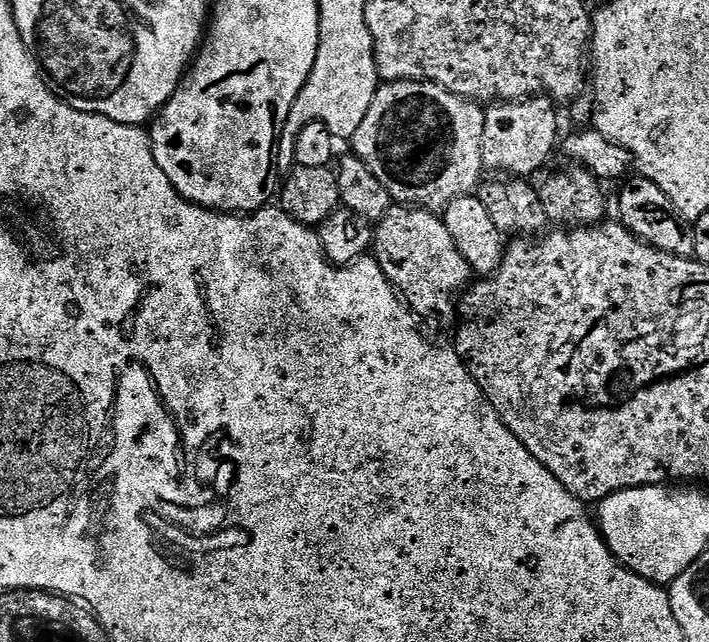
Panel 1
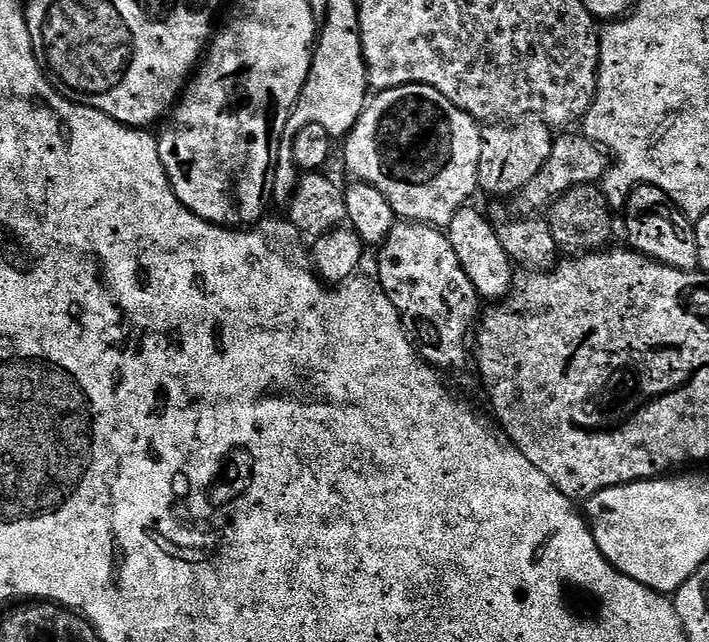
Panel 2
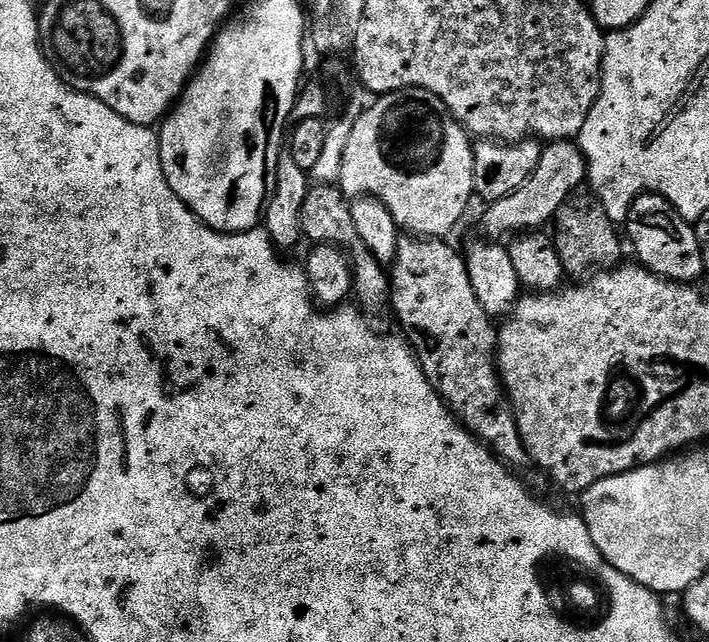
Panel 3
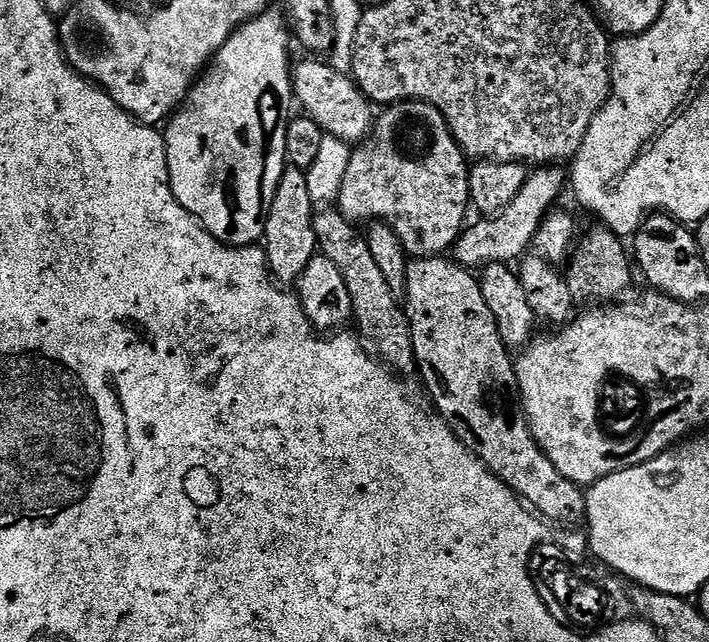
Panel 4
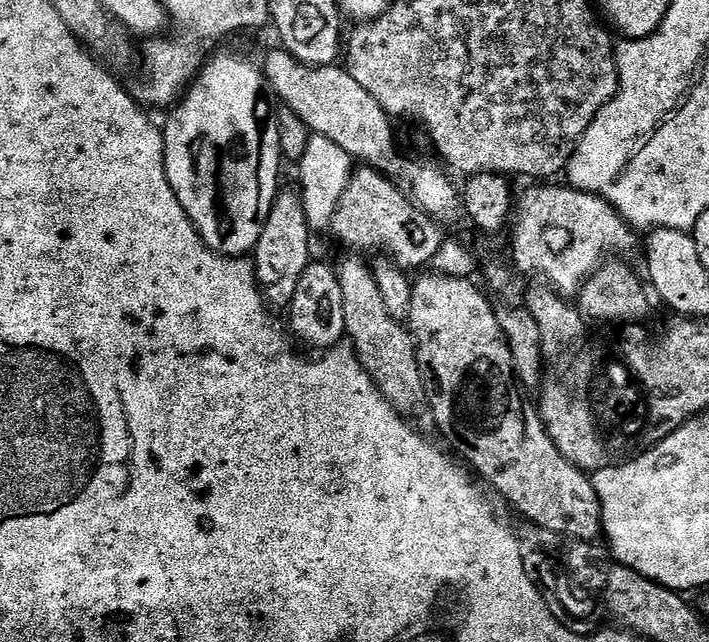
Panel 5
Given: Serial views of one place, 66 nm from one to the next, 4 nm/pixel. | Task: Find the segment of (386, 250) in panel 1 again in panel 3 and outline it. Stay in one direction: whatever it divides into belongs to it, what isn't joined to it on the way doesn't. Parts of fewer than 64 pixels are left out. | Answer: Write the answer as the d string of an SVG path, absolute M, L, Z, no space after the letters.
M404 238L401 239L397 246L396 260L390 265L390 279L391 279L391 311L396 311L396 316L409 328L412 332L421 332L422 335L428 339L428 344L416 344L414 351L417 360L419 360L422 370L428 375L432 385L436 388L436 393L441 396L444 403L448 405L453 416L468 429L477 439L487 444L492 450L493 456L497 460L504 461L505 464L511 466L513 469L520 470L523 464L529 463L528 451L524 448L524 443L520 437L520 431L516 425L516 415L512 413L512 405L506 399L504 385L500 382L500 369L496 367L496 337L498 335L497 325L494 323L493 317L488 315L486 310L482 310L482 306L478 302L478 294L474 294L474 286L470 286L470 274L468 273L468 265L465 257L460 256L454 249L440 238Z

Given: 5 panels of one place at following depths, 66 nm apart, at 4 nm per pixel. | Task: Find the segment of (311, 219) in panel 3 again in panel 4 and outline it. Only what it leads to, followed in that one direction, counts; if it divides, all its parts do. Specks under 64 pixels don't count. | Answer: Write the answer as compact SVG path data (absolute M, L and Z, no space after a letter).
M324 208L317 211L313 222L317 249L321 255L330 258L338 266L338 270L346 280L351 300L351 317L354 324L356 320L360 328L359 333L366 340L368 338L376 343L380 352L379 357L395 371L414 372L416 355L413 352L412 332L407 316L399 306L397 295L390 290L366 240L360 236L356 237L354 228L355 225L345 219L337 209Z

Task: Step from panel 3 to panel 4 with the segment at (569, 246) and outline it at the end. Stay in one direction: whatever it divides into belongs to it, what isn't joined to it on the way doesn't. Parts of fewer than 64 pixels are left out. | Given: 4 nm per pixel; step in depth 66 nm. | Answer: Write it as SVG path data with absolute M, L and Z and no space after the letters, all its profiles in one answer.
M606 226L599 227L590 229L585 234L584 241L582 236L575 245L566 268L570 294L577 305L584 304L580 306L588 306L593 302L612 302L623 297L627 293L624 291L632 284L632 272L634 276L634 264L629 249L628 252L624 249L625 241Z

